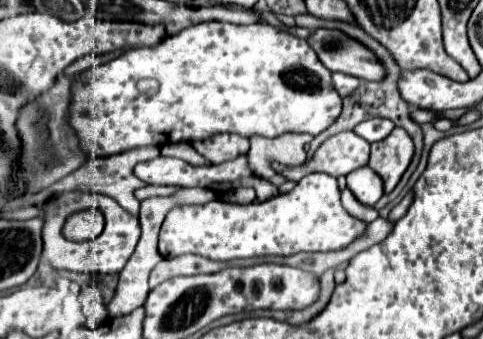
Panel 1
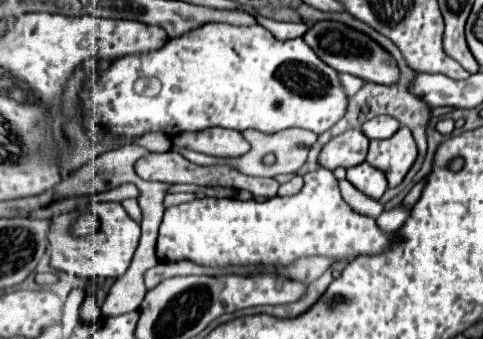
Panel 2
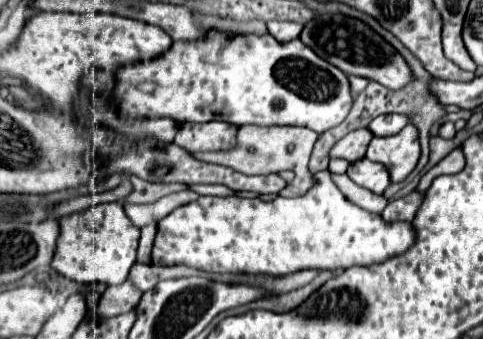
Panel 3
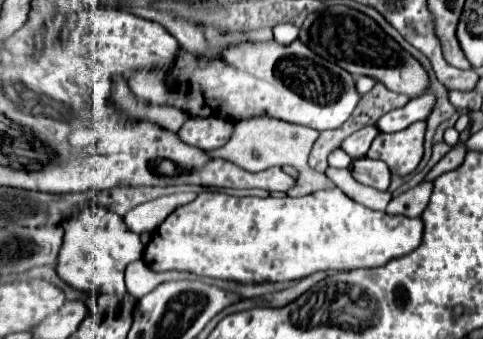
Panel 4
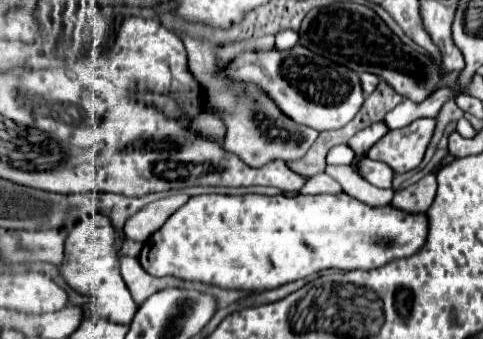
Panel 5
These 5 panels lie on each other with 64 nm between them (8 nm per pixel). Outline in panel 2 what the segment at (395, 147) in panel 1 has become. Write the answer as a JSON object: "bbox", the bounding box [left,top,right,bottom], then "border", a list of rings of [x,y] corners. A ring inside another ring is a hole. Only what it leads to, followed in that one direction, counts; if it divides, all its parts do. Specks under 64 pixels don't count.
{"bbox":[366,126,418,188],"border":[[[402,126],[392,138],[372,140],[366,162],[380,168],[388,178],[388,186],[394,188],[404,180],[416,156],[418,156],[418,148],[414,136],[408,128]]]}

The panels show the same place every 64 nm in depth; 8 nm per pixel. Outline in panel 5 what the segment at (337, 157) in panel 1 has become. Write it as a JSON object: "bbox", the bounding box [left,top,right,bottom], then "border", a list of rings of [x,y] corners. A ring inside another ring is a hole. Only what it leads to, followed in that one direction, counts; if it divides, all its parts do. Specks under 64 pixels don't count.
{"bbox":[348,122,388,158],"border":[[[376,122],[376,124],[356,132],[352,136],[352,140],[348,140],[348,144],[360,158],[360,156],[366,156],[366,152],[380,140],[380,136],[386,136],[386,132],[388,132],[388,126],[384,122]]]}

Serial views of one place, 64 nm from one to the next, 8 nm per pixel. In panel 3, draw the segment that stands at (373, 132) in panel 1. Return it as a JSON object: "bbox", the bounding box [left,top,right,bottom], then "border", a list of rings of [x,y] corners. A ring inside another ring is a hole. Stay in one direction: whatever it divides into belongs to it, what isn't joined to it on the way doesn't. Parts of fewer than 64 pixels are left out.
{"bbox":[368,114,410,136],"border":[[[384,114],[384,116],[378,116],[368,128],[376,136],[390,136],[390,134],[398,134],[408,124],[408,120],[410,118],[406,114]]]}

